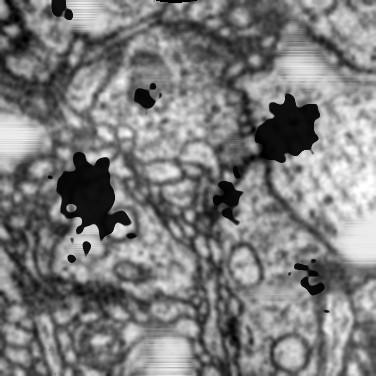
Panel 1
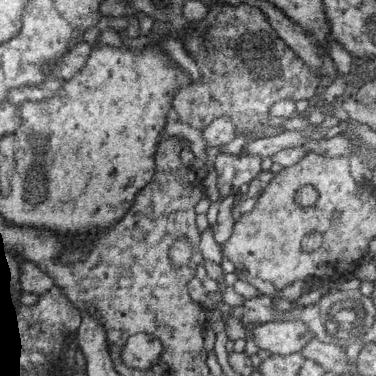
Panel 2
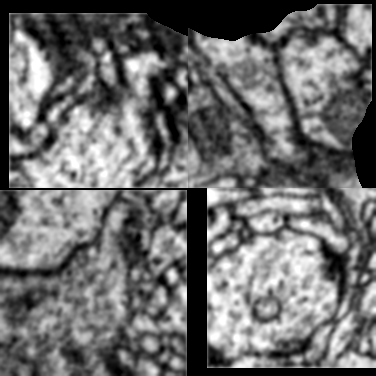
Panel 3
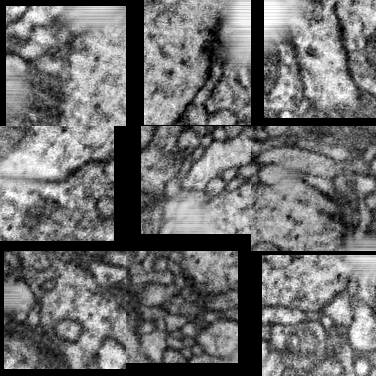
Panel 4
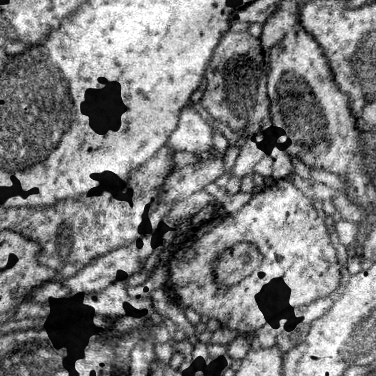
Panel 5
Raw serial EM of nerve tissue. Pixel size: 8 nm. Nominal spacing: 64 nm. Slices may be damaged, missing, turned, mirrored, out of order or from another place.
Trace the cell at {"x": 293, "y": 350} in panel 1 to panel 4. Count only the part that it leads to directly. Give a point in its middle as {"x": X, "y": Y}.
{"x": 67, "y": 331}

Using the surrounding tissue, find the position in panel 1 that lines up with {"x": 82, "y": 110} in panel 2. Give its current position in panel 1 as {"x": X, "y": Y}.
{"x": 327, "y": 100}

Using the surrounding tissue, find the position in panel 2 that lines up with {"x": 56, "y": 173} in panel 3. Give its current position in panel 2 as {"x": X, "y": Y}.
{"x": 90, "y": 96}

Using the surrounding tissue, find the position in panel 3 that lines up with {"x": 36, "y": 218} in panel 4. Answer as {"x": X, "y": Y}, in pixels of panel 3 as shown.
{"x": 18, "y": 306}

